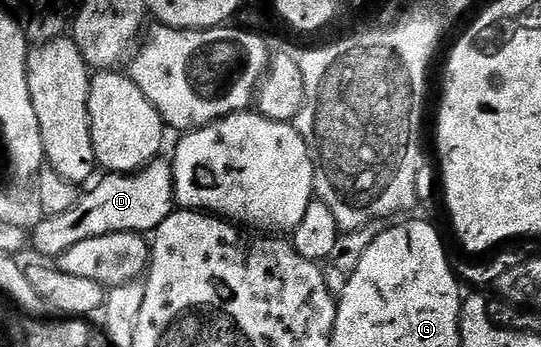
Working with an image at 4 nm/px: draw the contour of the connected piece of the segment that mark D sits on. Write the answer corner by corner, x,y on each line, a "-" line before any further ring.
154,159
138,172
104,174
101,177
76,203
66,210
42,217
44,219
31,229
30,246
42,255
39,257
54,260
86,238
98,238
111,232
151,234
174,211
174,174
167,159

